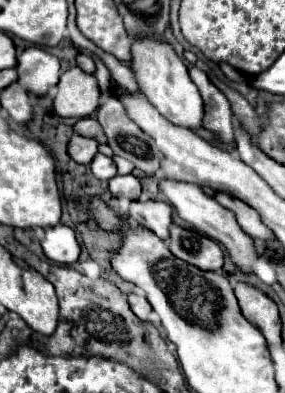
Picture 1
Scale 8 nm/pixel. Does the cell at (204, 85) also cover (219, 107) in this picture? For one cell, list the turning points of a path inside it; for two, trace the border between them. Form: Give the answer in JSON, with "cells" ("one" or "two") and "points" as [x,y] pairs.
{"cells":"one","points":[[210,102]]}

